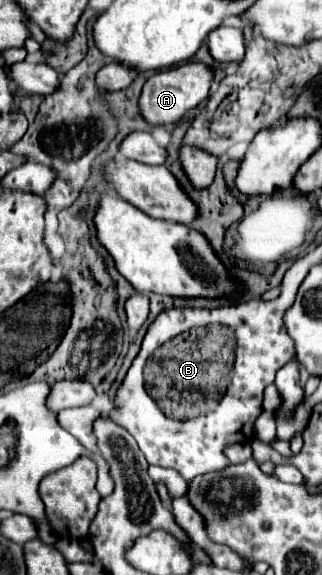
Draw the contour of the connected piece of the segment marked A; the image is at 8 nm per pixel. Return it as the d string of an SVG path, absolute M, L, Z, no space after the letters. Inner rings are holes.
M185 62L185 64L181 64L181 68L171 68L171 70L163 70L163 72L153 74L145 82L143 92L141 92L141 100L139 100L139 108L141 108L143 118L151 124L179 122L185 112L189 112L191 108L195 108L199 102L203 102L209 96L211 78L213 78L213 74L209 70L211 68L205 64Z

